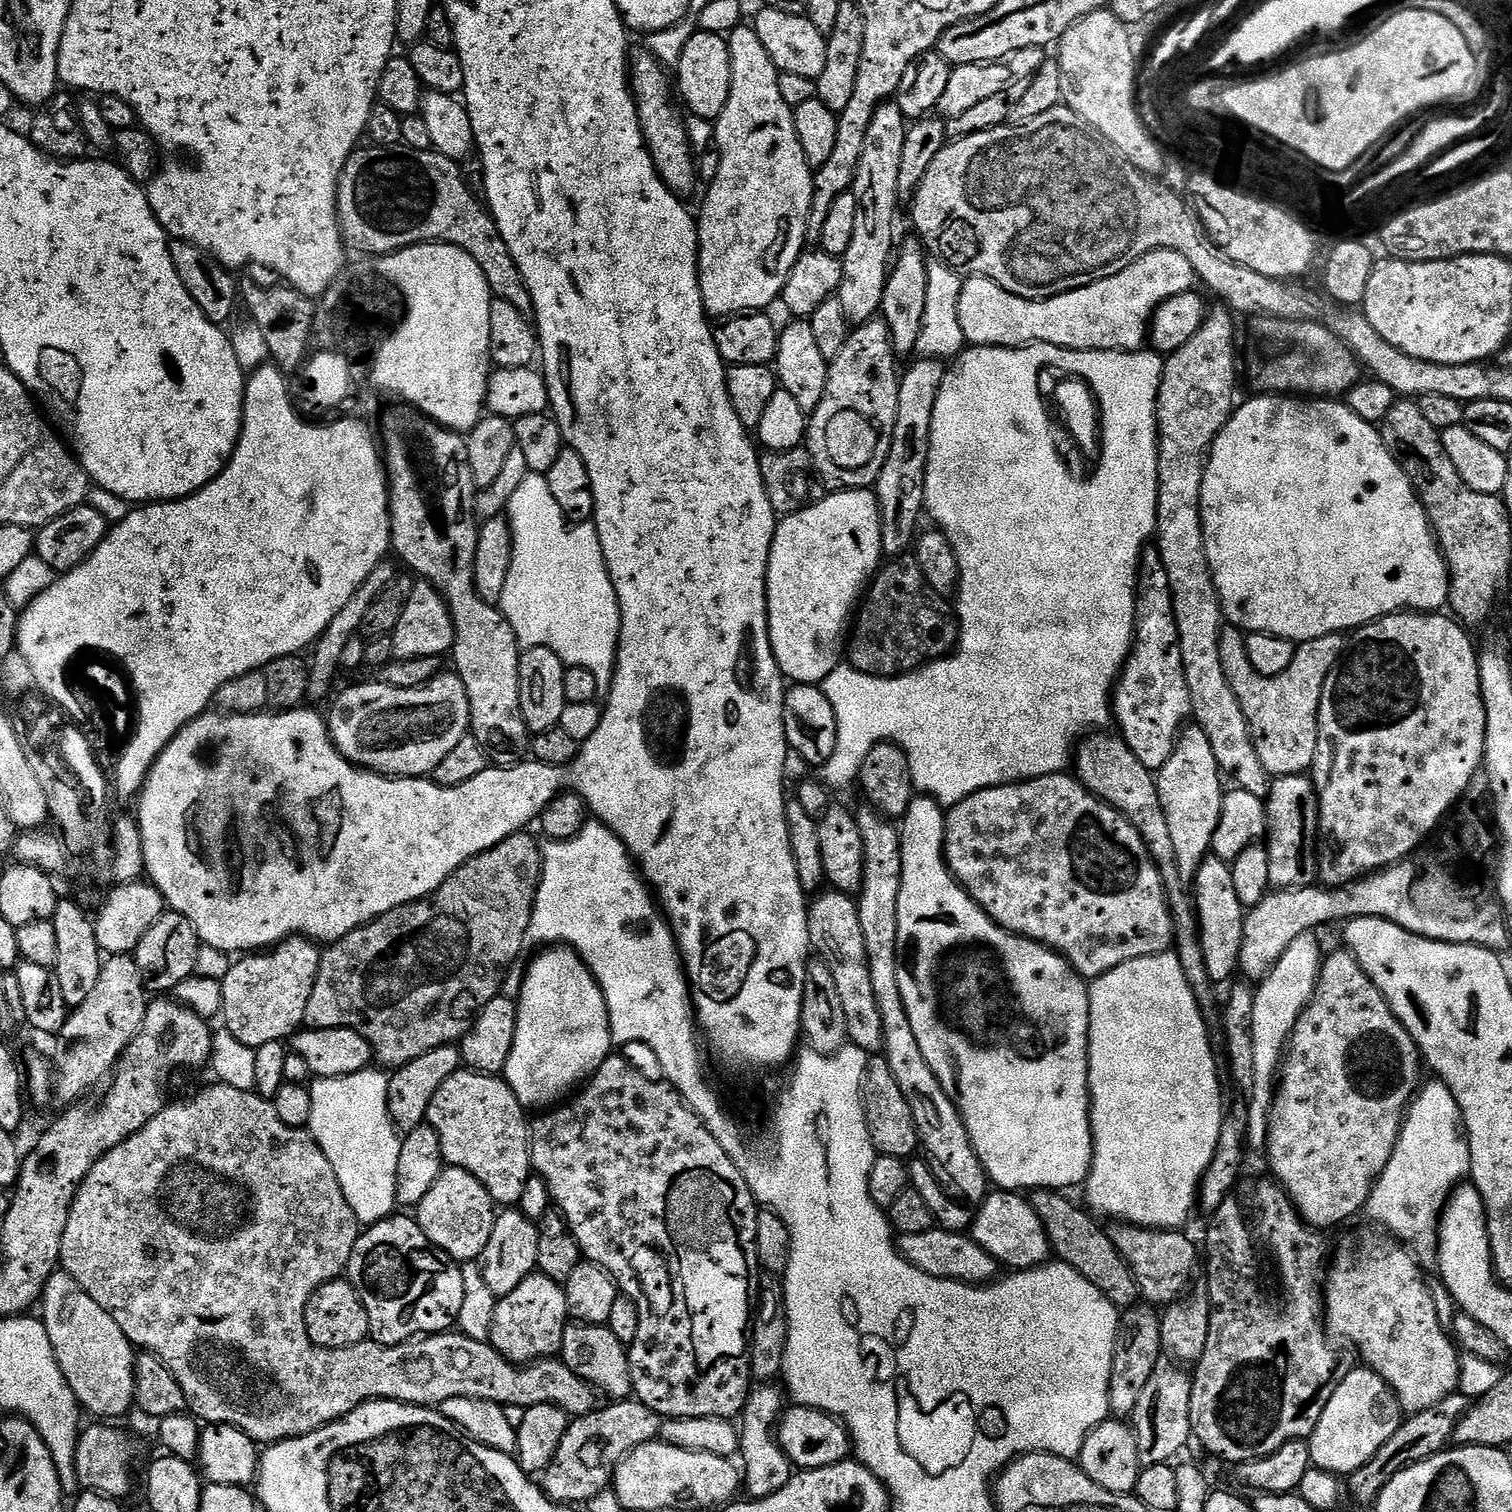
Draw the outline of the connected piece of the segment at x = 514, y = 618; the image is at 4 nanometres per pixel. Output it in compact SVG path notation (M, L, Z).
M529 472L526 478L522 478L514 498L508 503L506 519L512 527L512 561L498 607L510 622L521 649L554 650L565 666L590 670L594 678L598 678L601 693L607 694L612 688L616 648L620 644L620 607L608 577L595 523L571 524L562 514L562 506L558 506L554 494L550 494L547 475L539 472Z

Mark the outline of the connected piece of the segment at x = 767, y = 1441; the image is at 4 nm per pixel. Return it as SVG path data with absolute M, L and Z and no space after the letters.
M772 1382L757 1383L749 1391L748 1400L744 1403L744 1410L738 1417L738 1427L740 1429L740 1451L738 1456L739 1459L744 1459L744 1464L742 1463L742 1488L753 1500L770 1498L770 1494L778 1494L778 1490L782 1490L782 1486L786 1486L794 1474L794 1465L792 1465L790 1458L782 1450L778 1439L778 1425L781 1416L786 1411L786 1403L784 1404L786 1392L783 1387L777 1386L775 1388L776 1386Z

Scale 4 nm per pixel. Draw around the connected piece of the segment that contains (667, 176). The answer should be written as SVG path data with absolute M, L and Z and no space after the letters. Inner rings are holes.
M640 52L630 60L630 87L632 97L636 99L636 110L640 125L644 131L644 140L648 144L648 152L652 156L654 166L669 190L681 198L688 195L698 185L698 160L692 151L694 145L688 138L685 121L680 121L676 108L672 105L674 88L668 85L668 76L664 68L648 52Z

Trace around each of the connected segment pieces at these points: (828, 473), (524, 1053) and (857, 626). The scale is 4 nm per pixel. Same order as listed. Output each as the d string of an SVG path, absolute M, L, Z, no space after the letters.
M883 318L868 320L864 324L855 325L846 338L846 346L830 361L826 378L826 394L822 394L822 402L808 418L808 434L806 447L816 467L816 475L829 489L847 490L850 488L871 489L875 485L880 471L877 468L849 474L841 471L828 460L826 454L826 428L832 416L842 408L861 407L864 410L882 410L882 422L886 430L894 430L894 418L898 418L898 390L901 373L896 372L898 357L892 349L890 330Z
M548 946L541 952L544 953L529 966L528 973L522 976L520 980L520 994L515 1001L516 1033L514 1034L514 1046L510 1050L510 1058L506 1062L502 1073L503 1079L507 1080L510 1086L510 1090L514 1090L518 1102L526 1110L533 1110L532 1108L540 1108L536 1110L548 1110L553 1106L559 1105L565 1098L571 1097L581 1085L591 1080L594 1073L602 1066L602 1062L606 1062L606 1058L613 1055L614 1052L612 1027L610 1026L610 1018L608 1017L606 998L602 994L602 990L598 986L598 982L594 978L591 968L585 966L584 959L576 953L574 948L567 946Z
M905 554L889 559L871 581L850 632L846 660L871 676L902 676L947 656L957 639L953 605L928 585L915 558Z

